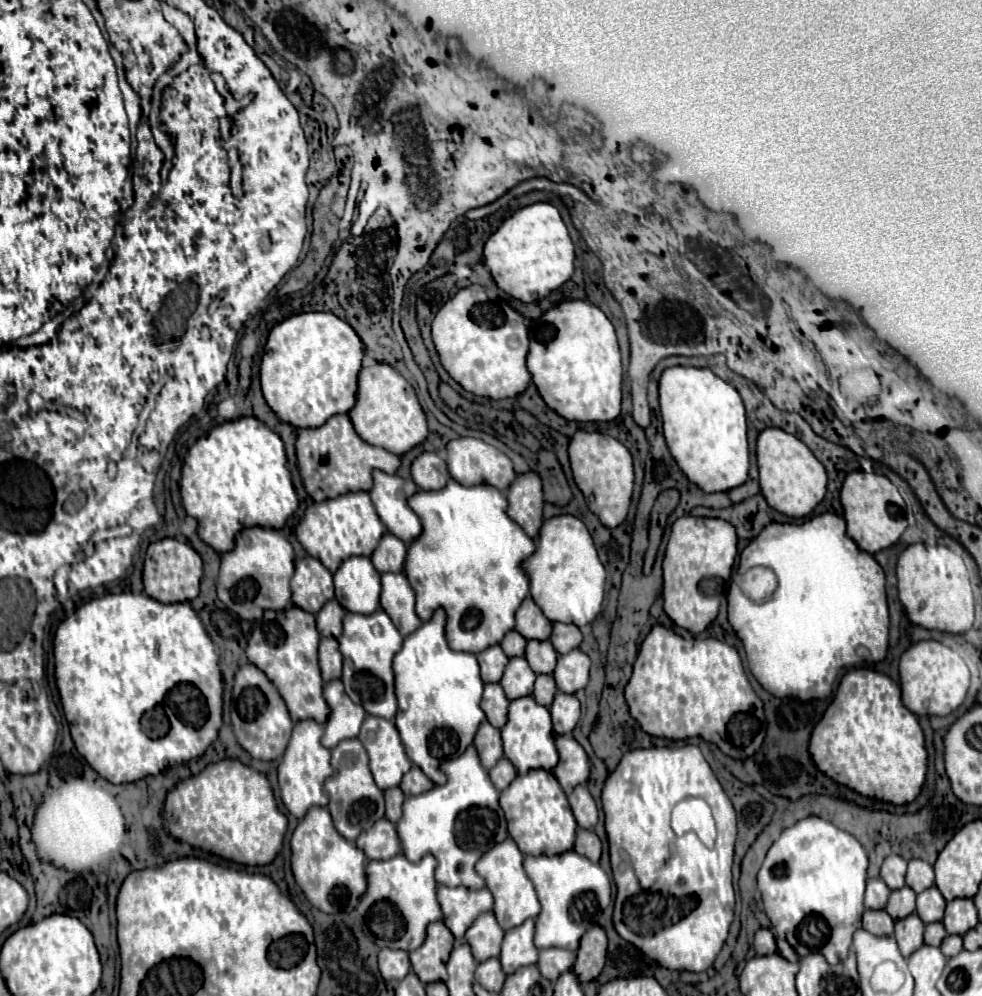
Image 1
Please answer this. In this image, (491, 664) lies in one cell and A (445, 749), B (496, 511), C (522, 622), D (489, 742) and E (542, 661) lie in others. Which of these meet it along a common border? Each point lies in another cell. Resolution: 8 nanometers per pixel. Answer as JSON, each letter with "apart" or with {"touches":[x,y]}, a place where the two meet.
{"A":{"touches":[479,670]},"B":{"touches":[487,648]},"C":"apart","D":"apart","E":"apart"}

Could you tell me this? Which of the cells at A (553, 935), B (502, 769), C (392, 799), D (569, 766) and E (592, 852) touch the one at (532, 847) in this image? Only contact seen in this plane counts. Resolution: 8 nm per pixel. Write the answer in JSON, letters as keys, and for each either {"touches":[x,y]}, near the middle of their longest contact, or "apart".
{"A":{"touches":[548,854]},"B":{"touches":[509,784]},"C":"apart","D":{"touches":[558,782]},"E":{"touches":[575,838]}}

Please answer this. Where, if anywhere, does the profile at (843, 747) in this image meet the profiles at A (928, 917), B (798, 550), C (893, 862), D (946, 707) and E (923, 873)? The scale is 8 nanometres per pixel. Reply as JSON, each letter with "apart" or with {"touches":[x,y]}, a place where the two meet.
{"A":"apart","B":{"touches":[859,666]},"C":"apart","D":{"touches":[903,701]},"E":"apart"}

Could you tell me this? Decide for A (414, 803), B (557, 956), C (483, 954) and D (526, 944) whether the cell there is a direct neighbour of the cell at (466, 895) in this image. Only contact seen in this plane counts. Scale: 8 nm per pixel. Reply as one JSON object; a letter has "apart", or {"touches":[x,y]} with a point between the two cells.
{"A":{"touches":[463,886]},"B":"apart","C":{"touches":[474,922]},"D":"apart"}

